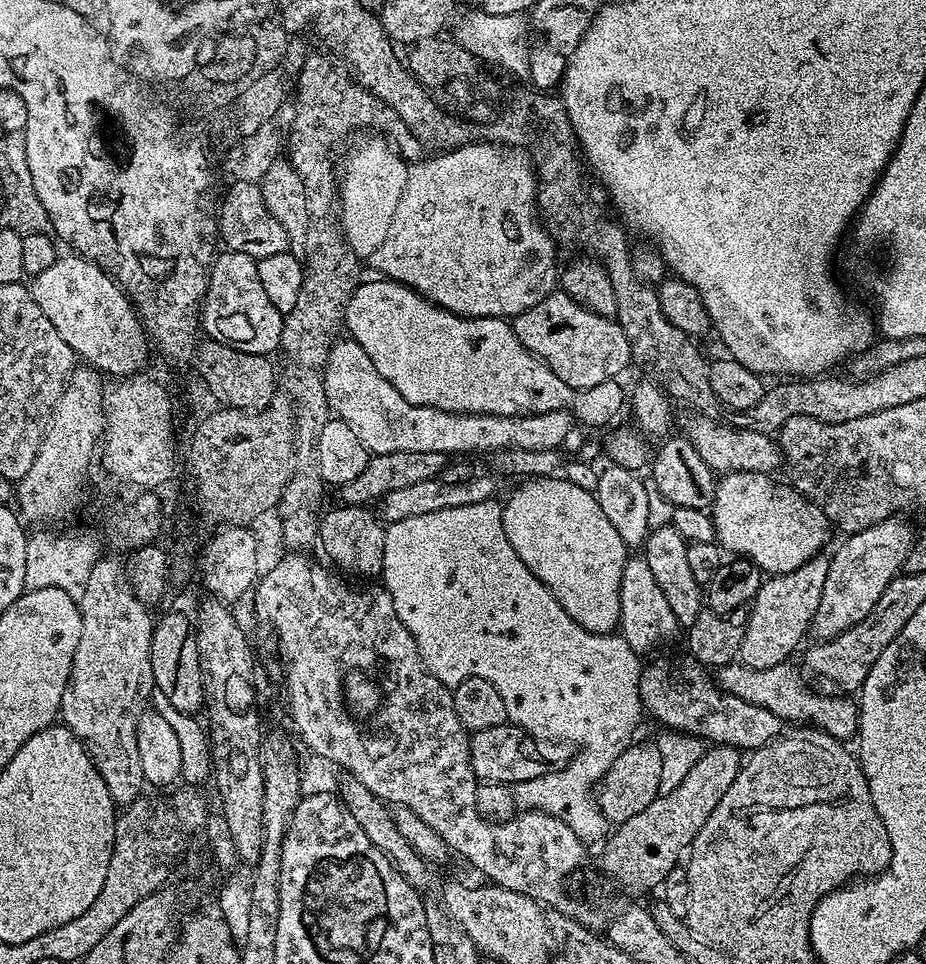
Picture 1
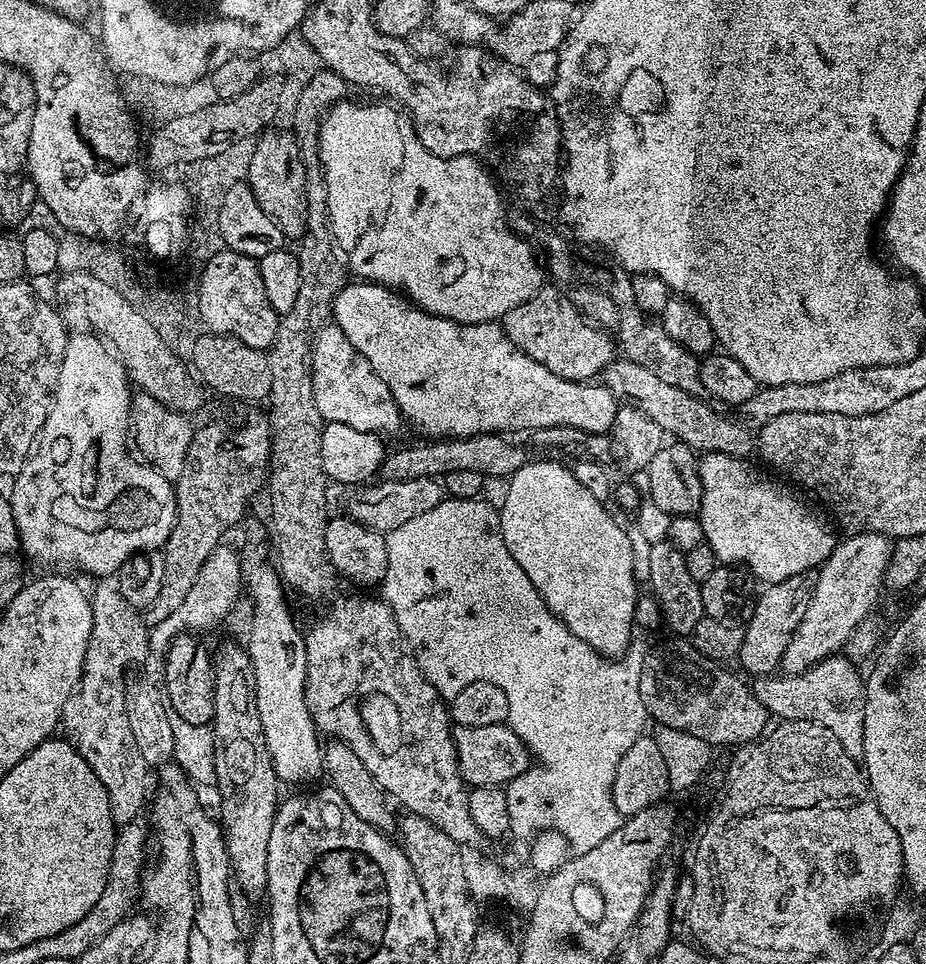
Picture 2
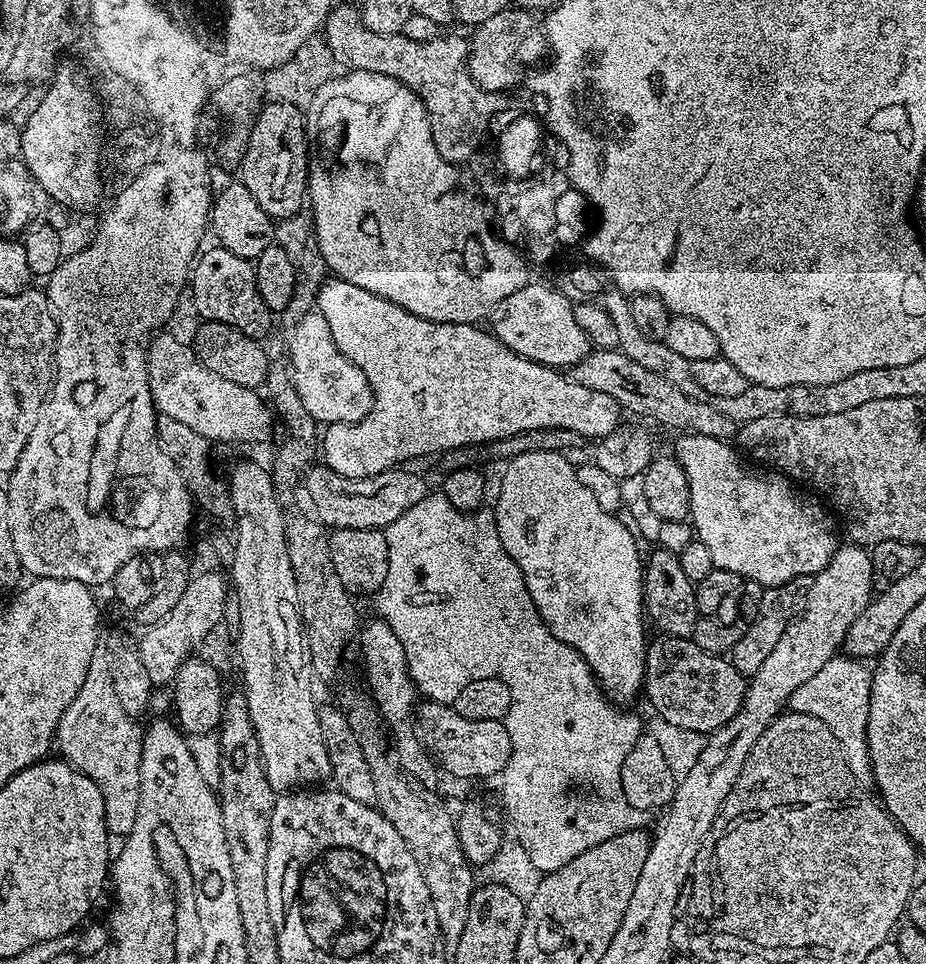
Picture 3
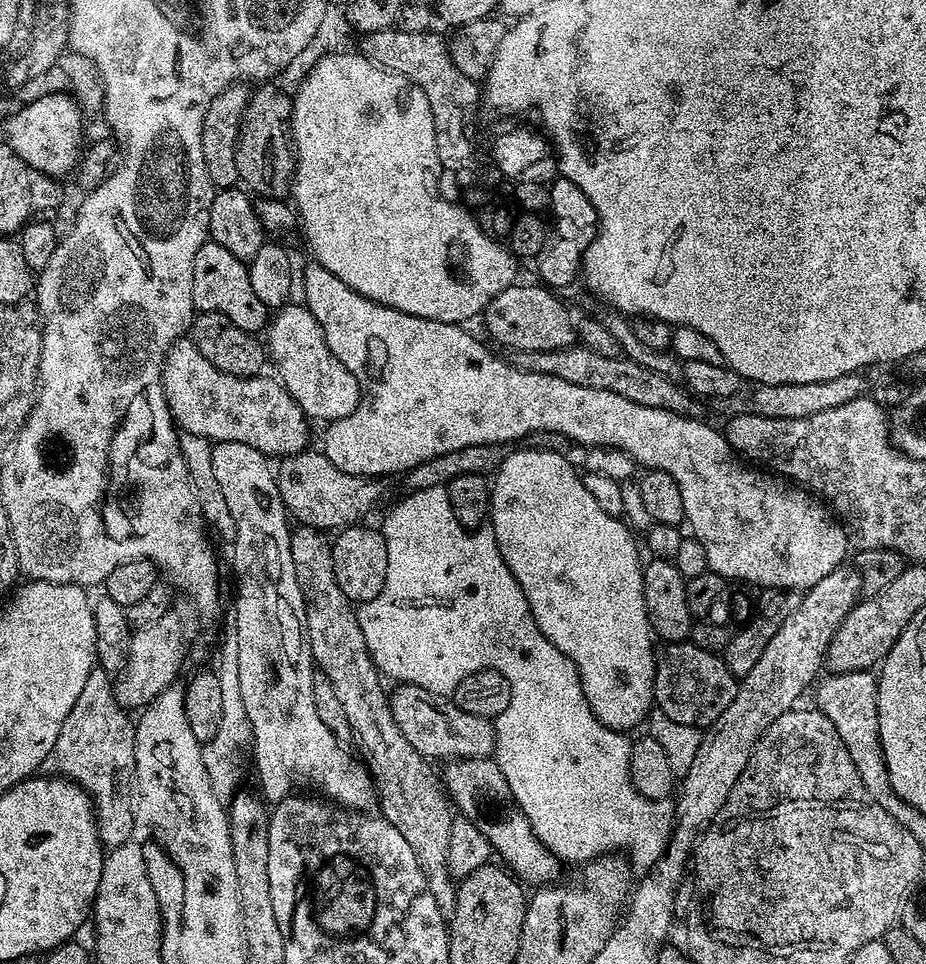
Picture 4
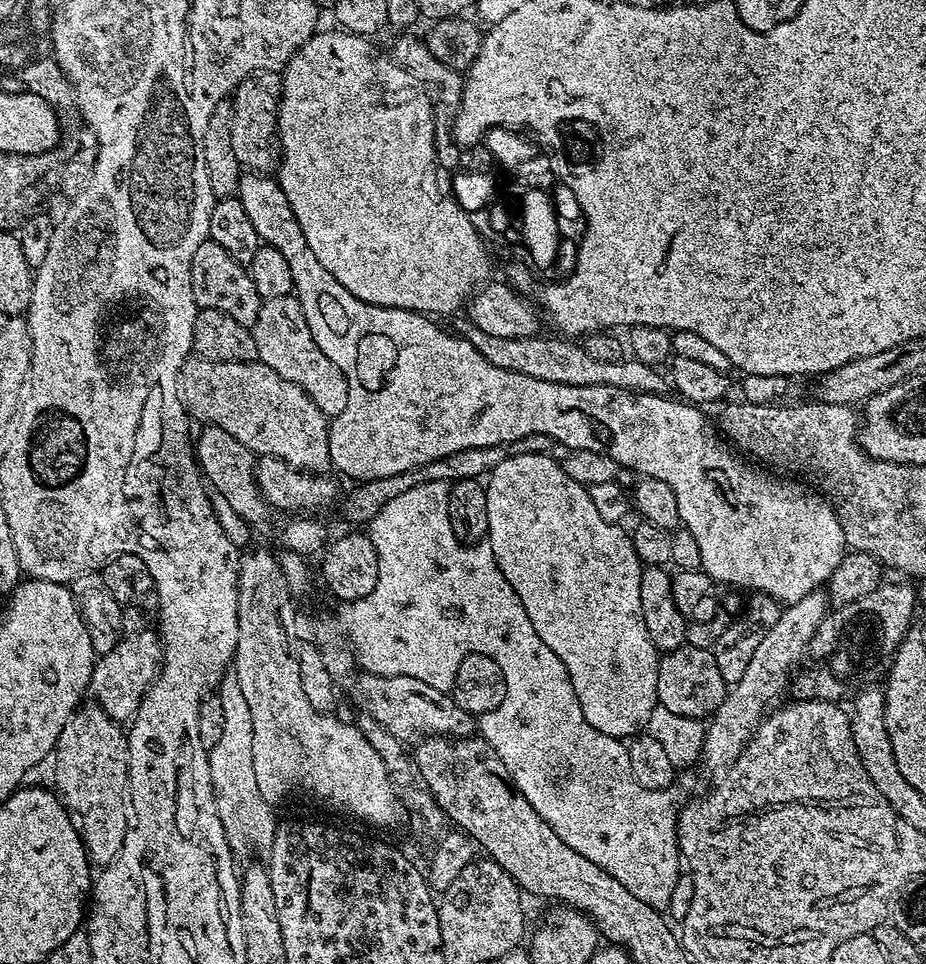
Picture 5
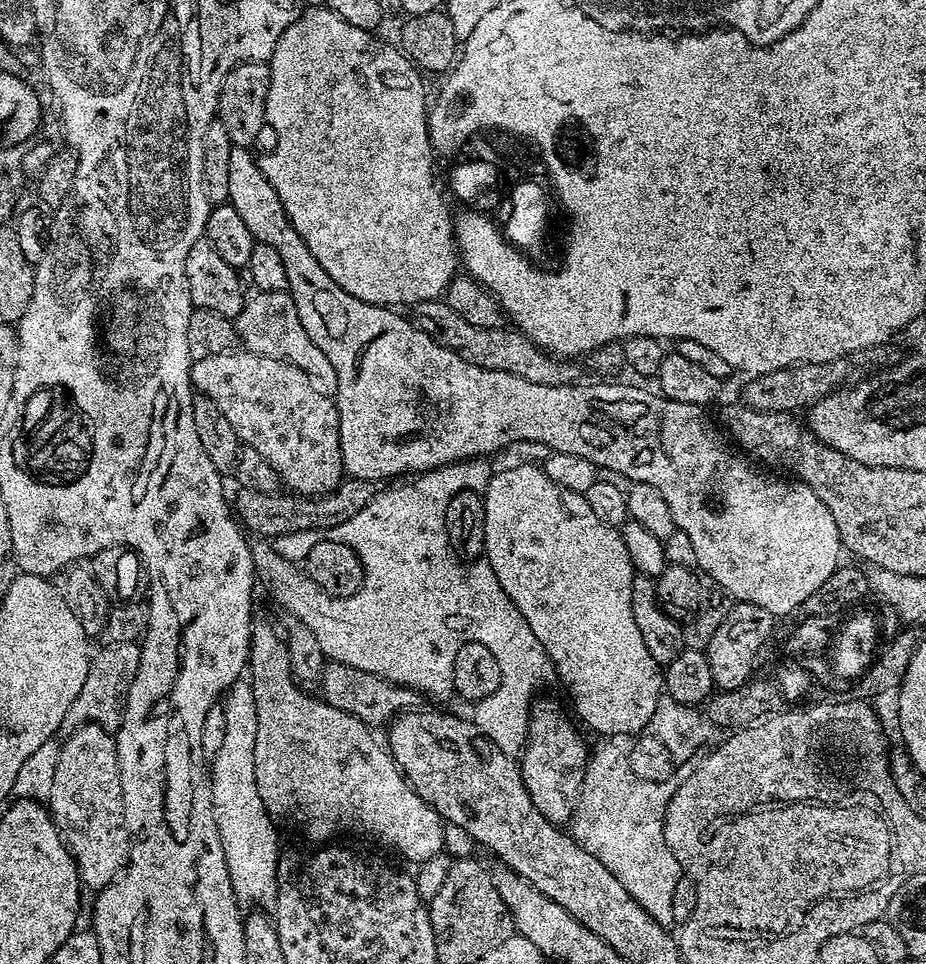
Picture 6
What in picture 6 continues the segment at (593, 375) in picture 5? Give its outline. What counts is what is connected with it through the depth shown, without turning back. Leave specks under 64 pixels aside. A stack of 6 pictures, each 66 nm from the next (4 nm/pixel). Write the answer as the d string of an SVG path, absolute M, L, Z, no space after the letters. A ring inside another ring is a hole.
M447 299L420 300L417 304L411 305L410 319L416 327L430 334L434 342L454 350L460 356L465 356L472 364L482 366L486 370L518 374L518 378L526 378L526 382L538 382L542 386L570 384L581 379L580 372L572 365L575 363L571 359L553 356L551 352L539 348L529 336L511 327L474 326L474 322L466 322L466 318L458 314L458 310L450 310Z

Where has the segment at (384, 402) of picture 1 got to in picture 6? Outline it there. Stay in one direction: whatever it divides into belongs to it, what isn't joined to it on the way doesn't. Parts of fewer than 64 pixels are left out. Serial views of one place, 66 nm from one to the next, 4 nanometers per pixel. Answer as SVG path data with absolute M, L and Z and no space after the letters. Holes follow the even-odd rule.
M259 290L251 293L253 296L240 308L240 313L234 316L234 325L239 343L245 349L259 356L269 356L284 360L287 364L298 366L308 377L315 380L317 385L332 390L336 386L336 371L314 346L310 334L306 334L306 326L302 326L302 318L298 318L298 308L294 306L294 298L289 292L262 292Z

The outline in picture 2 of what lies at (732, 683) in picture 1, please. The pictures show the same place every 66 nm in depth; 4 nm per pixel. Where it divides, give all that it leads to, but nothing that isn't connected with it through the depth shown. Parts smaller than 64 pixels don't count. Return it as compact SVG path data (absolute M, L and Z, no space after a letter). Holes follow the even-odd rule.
M837 654L835 656L827 656L822 662L818 662L810 670L798 672L795 674L776 674L769 678L760 678L755 681L754 694L758 698L758 702L762 702L762 706L773 717L779 718L781 721L786 720L809 720L818 726L826 726L826 730L830 730L830 734L834 734L834 738L838 738L838 742L842 742L842 750L846 750L846 754L850 754L850 758L857 762L864 759L864 723L866 722L866 680L856 668L847 655Z

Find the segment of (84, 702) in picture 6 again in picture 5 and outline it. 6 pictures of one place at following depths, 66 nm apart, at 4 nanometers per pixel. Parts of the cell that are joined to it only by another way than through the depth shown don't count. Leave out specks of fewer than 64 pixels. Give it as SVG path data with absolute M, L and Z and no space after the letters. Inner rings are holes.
M145 630L129 635L117 641L110 654L99 657L92 665L92 677L88 683L88 692L95 703L117 722L131 721L136 715L140 699L151 688L162 663L162 645L155 631Z

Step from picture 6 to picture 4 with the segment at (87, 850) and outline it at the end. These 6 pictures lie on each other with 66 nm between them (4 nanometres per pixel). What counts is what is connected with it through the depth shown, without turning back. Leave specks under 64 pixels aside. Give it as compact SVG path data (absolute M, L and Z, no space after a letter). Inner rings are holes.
M97 666L92 669L90 678L86 678L86 686L82 694L78 694L78 702L74 702L74 710L70 710L70 714L66 714L66 722L62 722L54 753L54 761L56 760L57 766L61 768L59 771L72 783L84 789L92 800L100 842L108 850L122 846L122 842L130 838L130 830L134 830L134 800L131 795L124 796L124 784L120 781L120 772L132 774L136 770L136 725L133 717L128 716L131 715L120 708L116 701L113 677Z

